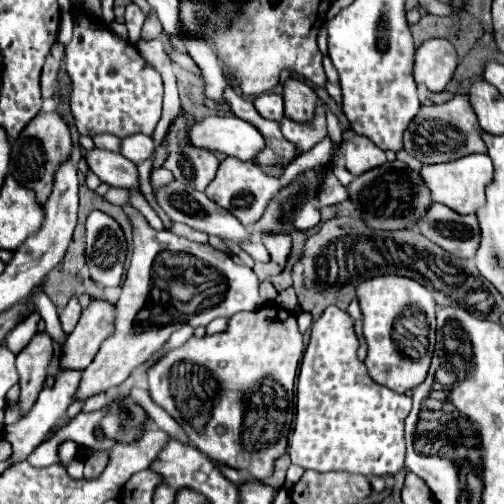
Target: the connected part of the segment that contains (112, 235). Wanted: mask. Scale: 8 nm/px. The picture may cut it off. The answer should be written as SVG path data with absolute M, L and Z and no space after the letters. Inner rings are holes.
M94 210L86 220L86 264L90 278L100 286L120 286L122 264L126 258L126 240L122 228Z

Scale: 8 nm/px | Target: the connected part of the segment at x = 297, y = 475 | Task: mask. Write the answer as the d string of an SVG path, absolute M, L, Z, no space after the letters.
M291 464L286 473L286 480L283 487L290 489L296 484L304 473L304 469L300 466Z

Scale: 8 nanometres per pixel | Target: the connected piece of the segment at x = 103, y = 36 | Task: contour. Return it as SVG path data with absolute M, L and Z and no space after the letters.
M74 8L74 32L72 40L66 44L66 72L70 78L70 112L74 116L76 128L80 134L96 136L96 134L114 134L118 138L126 138L132 134L152 134L160 114L162 114L162 76L160 72L150 66L138 52L138 48L128 42L120 40L112 34L110 26L104 24L94 14L86 12L84 8Z

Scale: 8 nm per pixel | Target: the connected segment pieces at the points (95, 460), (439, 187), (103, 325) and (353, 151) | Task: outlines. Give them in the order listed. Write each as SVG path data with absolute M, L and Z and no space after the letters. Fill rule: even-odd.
M94 450L90 458L86 458L86 468L84 468L84 476L86 478L96 478L102 474L102 470L108 464L108 452L106 450Z
M470 154L460 160L444 162L444 164L422 164L418 170L424 184L430 190L432 200L452 208L458 214L472 214L476 212L476 208L480 208L486 202L484 190L486 190L486 184L490 182L492 172L494 172L492 160L486 154Z
M92 300L76 324L66 336L60 350L60 370L84 370L96 356L102 340L114 332L114 304Z
M352 136L344 146L344 166L352 176L360 176L376 166L386 162L384 150L372 144L372 140L364 136Z

